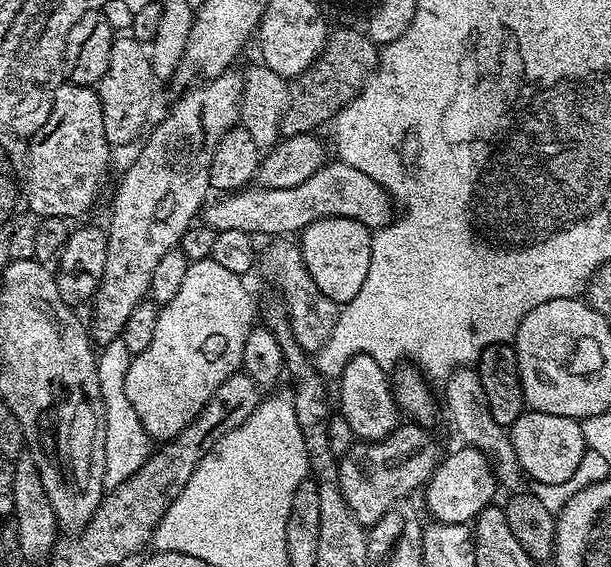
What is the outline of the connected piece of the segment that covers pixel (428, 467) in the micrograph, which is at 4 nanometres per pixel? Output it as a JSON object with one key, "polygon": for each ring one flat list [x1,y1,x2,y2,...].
{"polygon":[[415,422,401,423,385,440,357,442,346,455,339,457,340,489,350,514,365,526,377,524,386,513,409,499,415,488,423,489,432,479,442,451,432,441,427,427]]}

